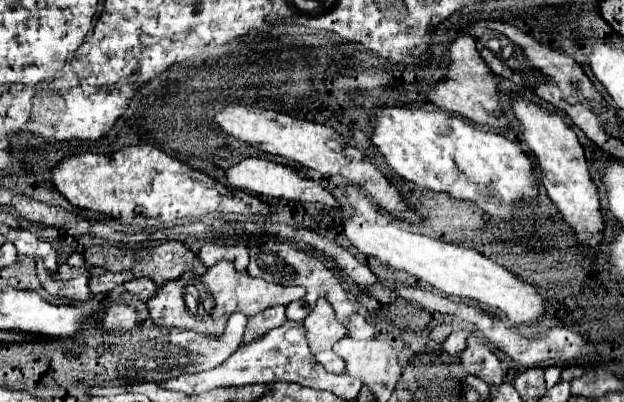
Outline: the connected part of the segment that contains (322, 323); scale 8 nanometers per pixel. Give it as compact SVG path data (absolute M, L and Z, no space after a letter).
M318 298L318 304L304 320L304 326L308 330L310 350L316 360L320 360L330 372L342 372L344 368L336 366L338 356L332 352L332 346L344 338L348 330L336 320L336 312L326 298Z

